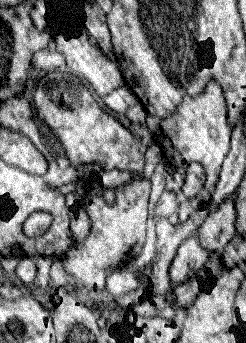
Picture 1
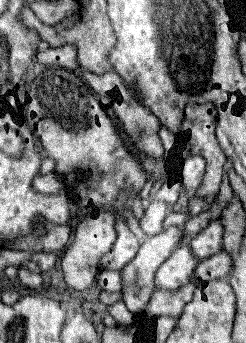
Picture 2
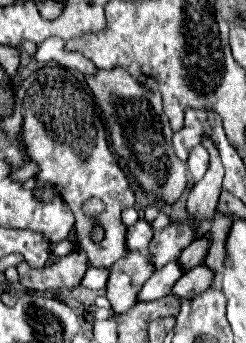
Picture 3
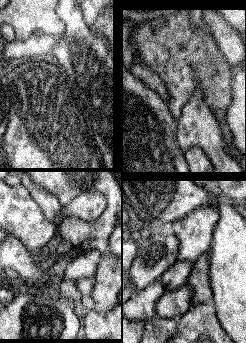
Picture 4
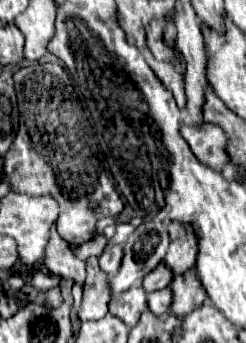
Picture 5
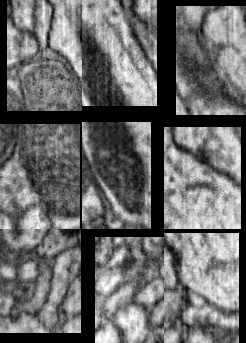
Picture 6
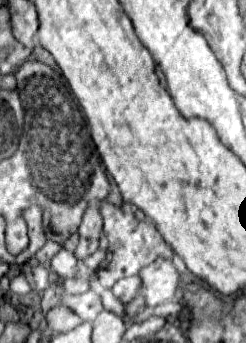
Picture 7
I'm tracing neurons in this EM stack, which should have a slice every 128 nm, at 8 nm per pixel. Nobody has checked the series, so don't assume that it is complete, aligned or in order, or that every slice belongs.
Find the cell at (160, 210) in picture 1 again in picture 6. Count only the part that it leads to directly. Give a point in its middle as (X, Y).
(111, 280)

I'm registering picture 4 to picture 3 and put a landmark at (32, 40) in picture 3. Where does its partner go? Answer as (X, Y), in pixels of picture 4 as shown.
(22, 36)

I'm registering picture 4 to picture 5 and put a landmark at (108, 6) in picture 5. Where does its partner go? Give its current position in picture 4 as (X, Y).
(98, 2)

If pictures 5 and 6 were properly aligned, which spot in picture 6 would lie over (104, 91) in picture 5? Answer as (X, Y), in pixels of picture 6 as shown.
(97, 82)

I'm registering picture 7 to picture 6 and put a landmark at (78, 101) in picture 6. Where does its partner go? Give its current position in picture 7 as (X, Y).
(72, 105)

